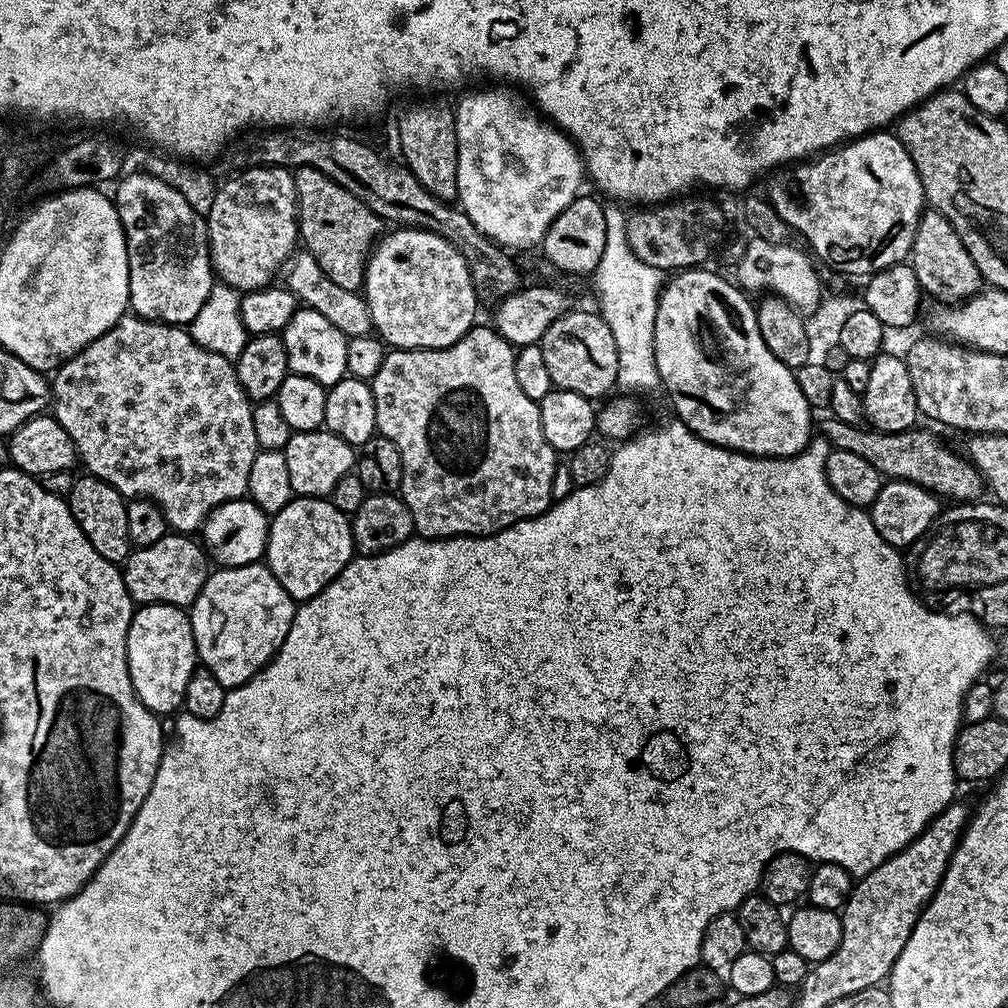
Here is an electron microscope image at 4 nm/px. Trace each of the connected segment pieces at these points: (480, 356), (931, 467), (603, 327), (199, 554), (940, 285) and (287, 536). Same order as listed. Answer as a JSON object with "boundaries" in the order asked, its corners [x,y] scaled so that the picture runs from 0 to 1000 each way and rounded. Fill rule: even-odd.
{"boundaries":[[[[469,323],[463,331],[454,339],[450,339],[445,345],[407,345],[404,347],[389,347],[384,350],[379,359],[379,363],[375,367],[375,371],[369,376],[369,390],[371,391],[371,411],[373,412],[373,428],[376,432],[387,435],[387,438],[391,438],[391,442],[395,442],[395,450],[399,450],[399,478],[397,479],[396,491],[399,493],[401,501],[407,506],[407,510],[411,514],[411,522],[413,528],[422,536],[443,536],[449,532],[489,532],[492,528],[497,528],[500,524],[505,524],[507,520],[513,520],[515,516],[525,516],[531,512],[537,512],[539,508],[548,503],[550,497],[547,490],[547,478],[550,474],[551,466],[554,461],[554,449],[551,444],[546,442],[546,438],[542,438],[542,431],[538,431],[538,415],[536,414],[535,400],[526,395],[522,395],[522,391],[518,391],[518,387],[514,383],[514,374],[510,371],[510,359],[512,358],[512,349],[509,342],[505,341],[491,324],[476,325],[477,323]]],[[[828,415],[820,416],[814,421],[813,418],[813,432],[820,437],[826,445],[843,446],[843,450],[859,454],[859,458],[863,458],[863,462],[867,462],[867,466],[871,466],[874,473],[910,480],[921,488],[929,489],[930,493],[938,497],[940,495],[940,498],[968,498],[973,495],[972,487],[977,487],[977,478],[959,451],[952,449],[951,452],[927,430],[916,429],[916,424],[910,423],[899,429],[870,429]]],[[[563,309],[542,327],[542,331],[538,331],[535,342],[549,385],[592,395],[602,394],[612,384],[613,343],[609,343],[609,331],[594,309]]],[[[168,530],[144,544],[128,547],[121,561],[125,585],[132,600],[171,599],[186,604],[196,593],[208,570],[208,553],[187,530]]],[[[928,208],[913,211],[911,228],[907,232],[903,261],[911,276],[914,287],[921,290],[937,304],[951,302],[961,298],[973,289],[974,279],[970,264],[966,264],[966,256],[962,256],[962,248],[954,244],[954,236],[950,236],[950,228],[942,224],[942,220]]],[[[294,492],[269,513],[264,562],[291,595],[301,597],[320,587],[349,555],[349,521],[346,513],[329,501],[328,495]]]]}

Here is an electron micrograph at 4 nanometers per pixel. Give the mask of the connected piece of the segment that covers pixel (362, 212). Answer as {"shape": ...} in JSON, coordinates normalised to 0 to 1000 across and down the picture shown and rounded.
{"shape":[[[314,167],[293,168],[294,208],[296,211],[296,234],[301,245],[313,254],[315,264],[327,276],[335,280],[339,288],[357,290],[361,285],[361,269],[365,256],[379,233],[379,219],[363,204],[347,192],[335,181],[323,177]]]}

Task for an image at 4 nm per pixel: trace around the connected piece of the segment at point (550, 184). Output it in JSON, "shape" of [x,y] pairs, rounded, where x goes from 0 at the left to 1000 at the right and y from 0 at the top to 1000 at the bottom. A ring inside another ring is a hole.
{"shape":[[[488,86],[492,87],[476,87],[473,91],[464,91],[453,103],[450,103],[452,132],[454,133],[454,188],[452,189],[454,202],[466,216],[466,220],[470,220],[472,227],[479,234],[483,234],[488,241],[497,243],[504,248],[509,248],[508,246],[524,246],[527,242],[530,242],[530,244],[535,243],[547,221],[565,204],[567,198],[576,193],[575,182],[580,182],[581,179],[579,156],[576,148],[572,147],[567,139],[567,136],[545,122],[531,106],[525,105],[523,107],[510,92],[503,91],[503,89],[508,90],[503,86]]]}

